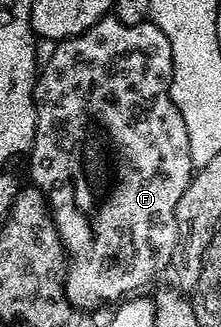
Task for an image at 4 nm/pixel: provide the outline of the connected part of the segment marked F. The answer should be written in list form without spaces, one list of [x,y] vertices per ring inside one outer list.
[[[113,16],[101,18],[92,28],[74,38],[59,41],[52,60],[40,67],[34,83],[34,106],[38,109],[38,131],[34,133],[34,143],[28,155],[30,161],[30,179],[39,192],[46,198],[50,208],[50,217],[66,251],[66,276],[64,285],[66,299],[71,306],[79,310],[89,311],[90,306],[98,306],[101,302],[114,302],[133,295],[141,286],[146,286],[162,269],[169,267],[174,261],[178,225],[176,224],[176,204],[180,204],[180,196],[188,188],[194,165],[190,159],[188,148],[188,128],[184,128],[184,116],[172,104],[170,81],[172,80],[172,44],[168,44],[168,36],[160,32],[155,22],[149,20],[140,24],[124,24]]]

